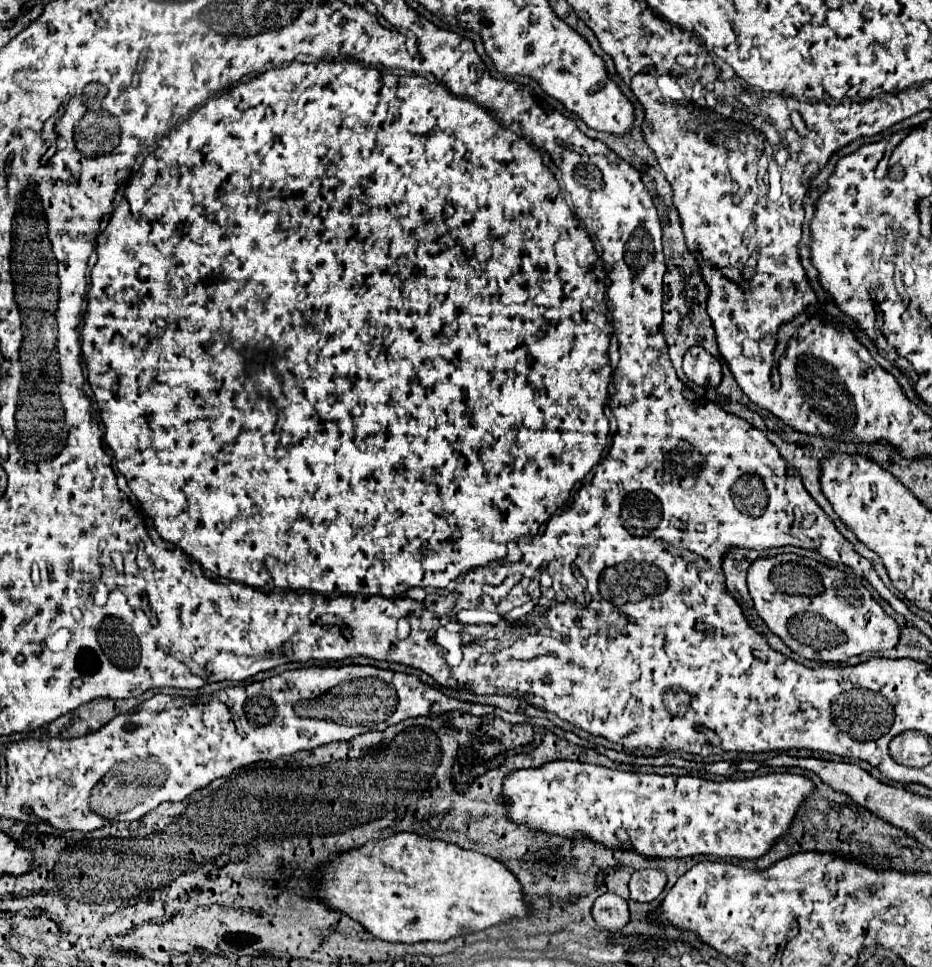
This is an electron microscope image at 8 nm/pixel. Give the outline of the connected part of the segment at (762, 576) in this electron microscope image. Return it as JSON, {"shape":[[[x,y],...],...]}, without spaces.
{"shape":[[[784,553],[778,557],[756,559],[748,569],[748,591],[754,601],[754,609],[762,617],[766,627],[804,659],[840,663],[852,655],[892,649],[900,637],[896,621],[884,613],[884,609],[872,599],[872,595],[860,581],[852,579],[840,569],[828,567],[824,563],[820,565],[818,561],[808,557]]]}

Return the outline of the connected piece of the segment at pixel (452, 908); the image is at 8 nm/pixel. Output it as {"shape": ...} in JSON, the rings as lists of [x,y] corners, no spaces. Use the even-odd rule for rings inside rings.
{"shape":[[[398,833],[384,841],[372,841],[364,845],[364,849],[354,849],[336,857],[336,861],[322,867],[320,873],[322,887],[318,897],[324,899],[330,909],[352,915],[352,919],[360,921],[372,935],[392,943],[444,943],[452,937],[478,933],[512,919],[530,919],[534,913],[534,907],[524,897],[520,881],[504,863],[476,851],[464,851],[458,845],[416,837],[416,833]]]}

